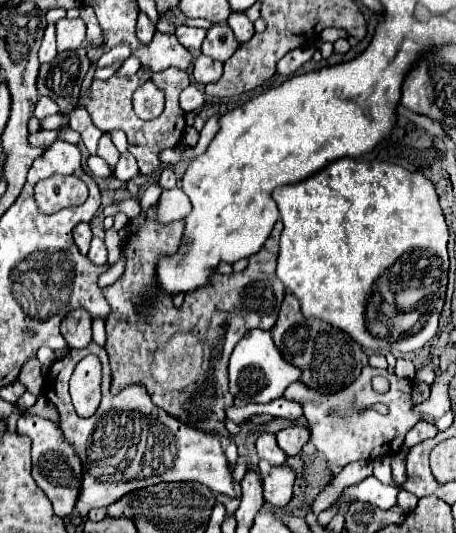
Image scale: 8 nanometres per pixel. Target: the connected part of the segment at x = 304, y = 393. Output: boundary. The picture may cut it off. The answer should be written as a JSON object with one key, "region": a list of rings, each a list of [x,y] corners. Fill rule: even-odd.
{"region":[[[365,366],[361,376],[355,378],[347,388],[335,394],[321,394],[309,388],[303,382],[295,382],[287,388],[285,398],[295,400],[303,406],[303,414],[311,428],[311,442],[315,444],[317,452],[323,454],[333,466],[343,468],[357,460],[375,460],[379,454],[395,454],[403,446],[405,434],[419,422],[435,422],[431,416],[413,412],[415,404],[411,400],[413,382],[397,378],[387,370]],[[373,376],[385,376],[389,380],[389,390],[385,394],[377,394],[371,388]]]}

